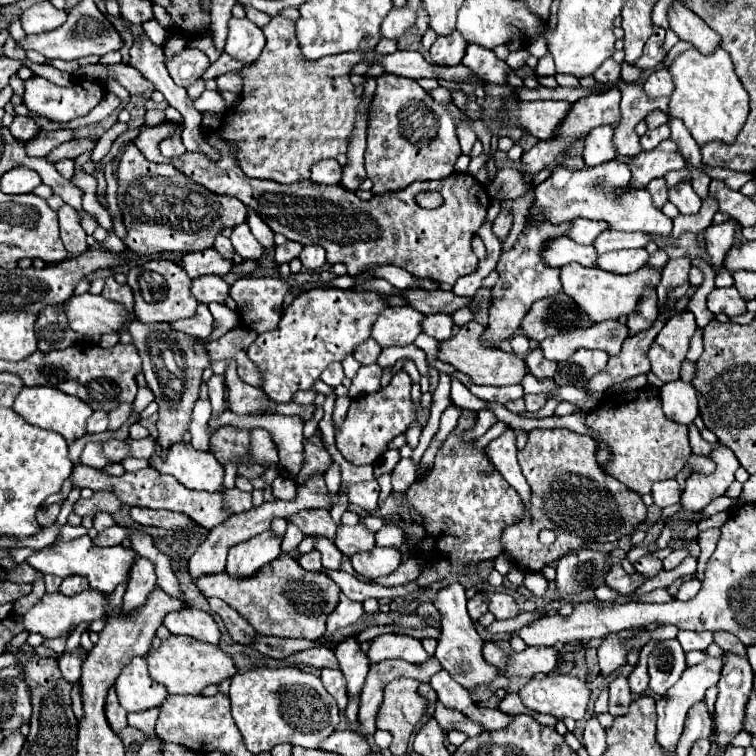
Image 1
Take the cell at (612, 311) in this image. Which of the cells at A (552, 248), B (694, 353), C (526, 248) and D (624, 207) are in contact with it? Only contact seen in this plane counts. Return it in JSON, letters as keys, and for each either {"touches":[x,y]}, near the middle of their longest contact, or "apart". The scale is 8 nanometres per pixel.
{"A":{"touches":[577,263]},"B":"apart","C":{"touches":[559,280]},"D":"apart"}

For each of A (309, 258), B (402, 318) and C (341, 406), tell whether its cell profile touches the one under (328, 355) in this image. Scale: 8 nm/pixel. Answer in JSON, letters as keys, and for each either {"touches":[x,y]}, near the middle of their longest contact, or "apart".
{"A":"apart","B":{"touches":[376,319]},"C":"apart"}

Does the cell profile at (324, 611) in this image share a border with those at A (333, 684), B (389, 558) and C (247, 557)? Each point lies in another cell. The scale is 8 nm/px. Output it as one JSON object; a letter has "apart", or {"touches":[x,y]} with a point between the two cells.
{"A":"apart","B":"apart","C":{"touches":[251,576]}}

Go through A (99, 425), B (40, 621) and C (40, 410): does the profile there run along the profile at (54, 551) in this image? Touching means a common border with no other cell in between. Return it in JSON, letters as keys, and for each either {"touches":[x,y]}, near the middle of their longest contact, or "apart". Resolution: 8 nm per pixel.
{"A":"apart","B":{"touches":[98,592]},"C":"apart"}

